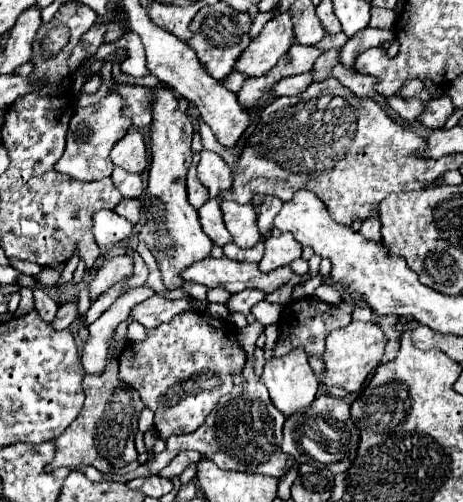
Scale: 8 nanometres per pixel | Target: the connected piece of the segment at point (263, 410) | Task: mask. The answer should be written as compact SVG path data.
M259 321L249 324L239 330L237 339L239 345L246 351L246 367L242 369L244 383L236 385L234 391L218 401L218 405L212 409L212 413L206 417L204 425L198 427L194 433L188 435L172 435L166 441L166 451L158 453L150 463L150 475L158 475L158 471L170 463L174 455L180 451L192 449L202 453L206 459L212 459L220 469L230 471L244 471L244 473L260 473L270 477L282 477L286 473L286 467L294 463L294 459L286 453L282 453L282 427L286 417L274 407L270 401L266 385L256 377L254 373L254 350L256 341L264 331L264 325Z

